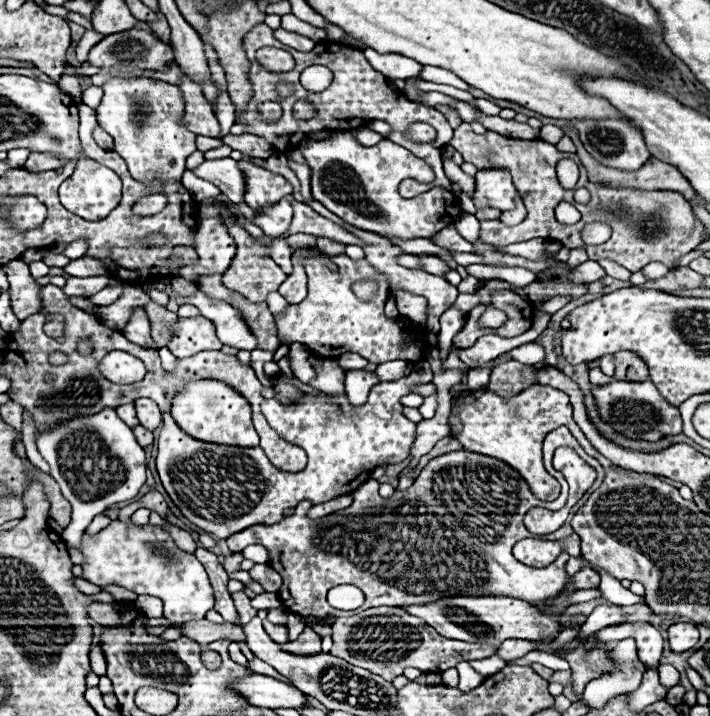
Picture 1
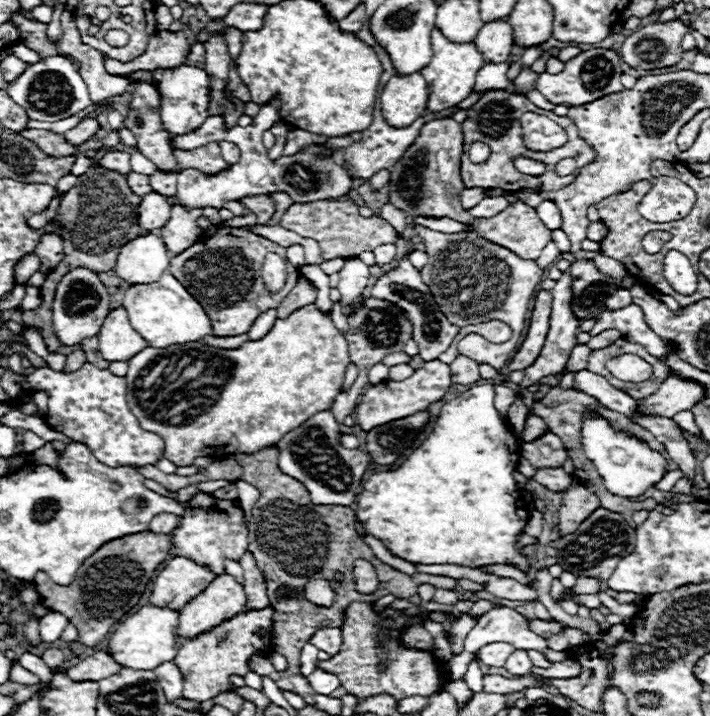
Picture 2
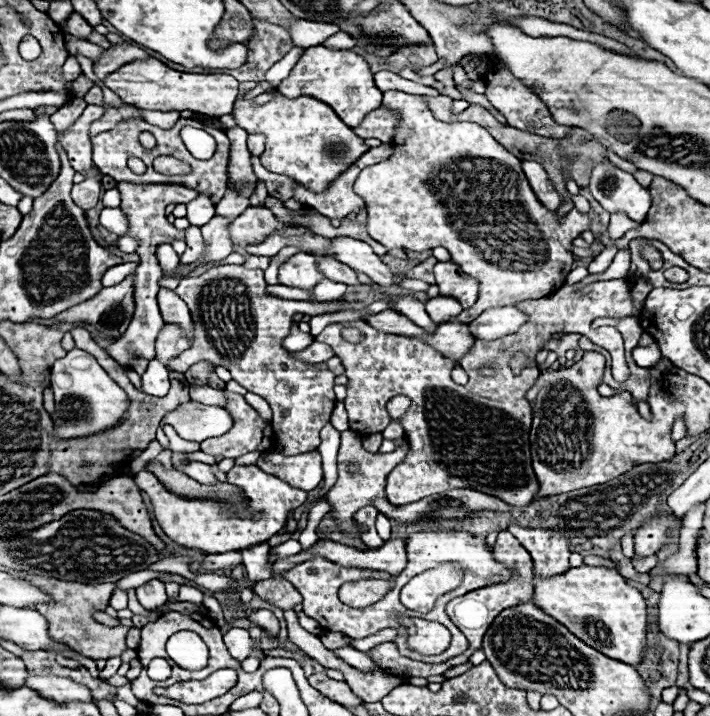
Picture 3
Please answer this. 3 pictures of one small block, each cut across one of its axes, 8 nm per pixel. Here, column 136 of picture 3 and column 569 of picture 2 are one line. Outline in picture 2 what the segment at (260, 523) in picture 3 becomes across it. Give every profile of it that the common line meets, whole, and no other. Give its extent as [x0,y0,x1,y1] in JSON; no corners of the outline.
[534,468,574,492]

